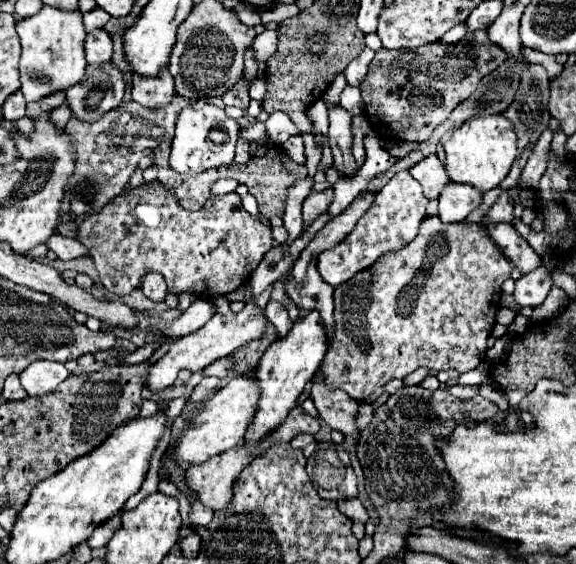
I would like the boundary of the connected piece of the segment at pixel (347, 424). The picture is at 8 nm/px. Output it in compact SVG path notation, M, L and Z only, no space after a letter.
M317 372L313 378L313 388L311 388L311 400L319 412L319 416L335 430L343 432L345 436L359 436L359 430L355 426L355 414L359 404L341 390L329 390L323 386L323 376Z

